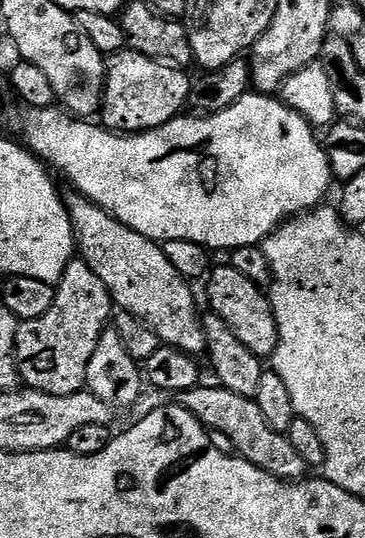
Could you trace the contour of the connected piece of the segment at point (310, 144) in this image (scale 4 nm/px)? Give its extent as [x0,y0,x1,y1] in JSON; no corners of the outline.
[23,92,335,252]

